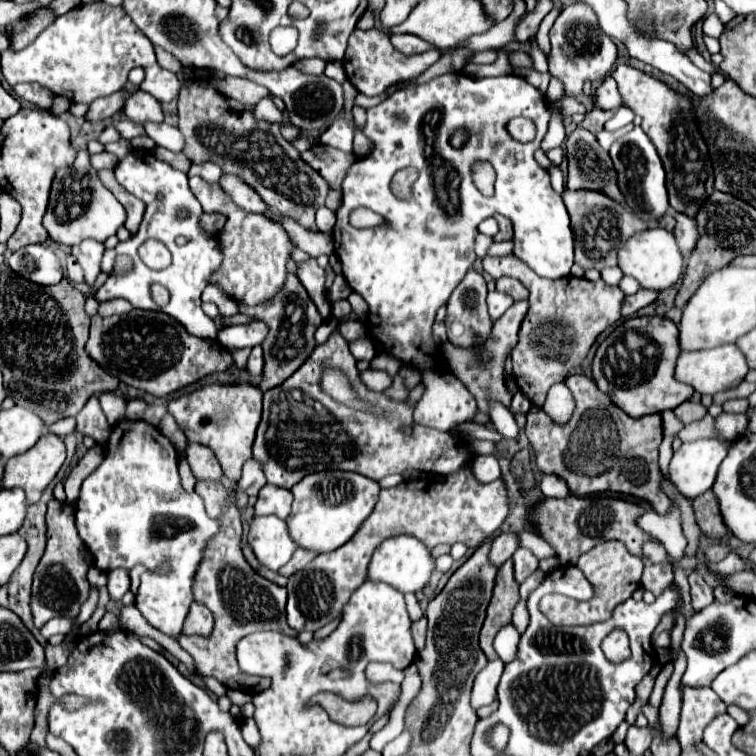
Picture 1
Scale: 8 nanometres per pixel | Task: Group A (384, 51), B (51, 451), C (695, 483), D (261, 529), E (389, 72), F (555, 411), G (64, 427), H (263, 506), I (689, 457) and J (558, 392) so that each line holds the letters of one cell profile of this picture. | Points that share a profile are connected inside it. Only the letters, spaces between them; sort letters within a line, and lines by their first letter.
A E
B
C I
D
F J
G
H

